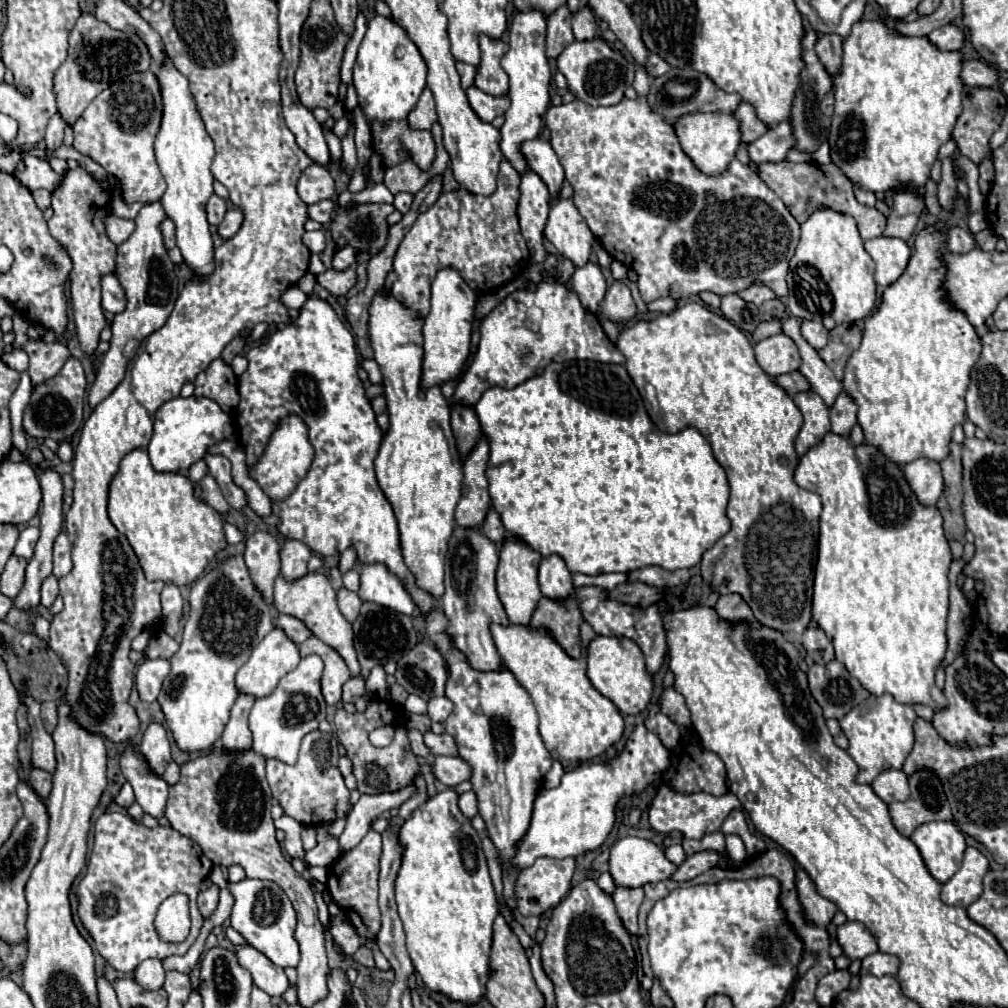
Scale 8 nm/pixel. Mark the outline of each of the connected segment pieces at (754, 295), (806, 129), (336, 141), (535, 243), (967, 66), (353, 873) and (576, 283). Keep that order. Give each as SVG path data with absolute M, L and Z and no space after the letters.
M752 284L750 288L742 290L740 296L742 296L746 302L754 302L756 306L760 306L760 304L766 302L766 300L774 300L774 298L776 298L774 292L772 292L770 288L766 288L764 284Z
M804 22L804 36L802 36L802 62L804 68L800 72L800 86L792 104L792 124L794 124L794 136L798 140L798 150L816 150L830 132L830 120L820 112L820 100L832 90L832 76L828 74L826 66L820 62L816 56L816 42L818 42L818 32L810 26L810 22Z
M324 130L326 132L326 142L328 142L328 148L330 148L330 154L334 160L340 160L342 158L342 144L340 144L340 138L330 132L330 130Z
M526 170L520 176L520 200L518 200L518 220L522 228L522 236L530 248L530 262L542 262L546 258L546 250L542 248L542 230L550 210L550 192L542 178Z
M964 60L964 72L962 80L968 86L982 86L982 88L992 88L1000 80L1000 72L986 64L984 60Z
M370 830L370 834L362 838L358 848L352 848L350 852L346 852L346 856L340 856L328 870L328 890L330 890L332 900L344 910L352 926L362 936L368 936L368 938L374 938L380 928L380 908L378 908L380 856L382 856L380 834Z
M588 262L586 266L578 268L572 276L572 290L586 310L598 314L606 294L606 280L600 272L600 266Z

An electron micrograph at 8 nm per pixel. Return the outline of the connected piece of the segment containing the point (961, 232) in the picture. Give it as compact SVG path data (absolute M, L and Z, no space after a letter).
M950 228L948 230L948 250L954 254L966 254L970 250L976 248L976 240L972 236L972 232L964 230L964 228Z

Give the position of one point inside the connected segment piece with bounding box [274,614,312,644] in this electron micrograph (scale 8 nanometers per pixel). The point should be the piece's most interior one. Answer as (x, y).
(292, 626)

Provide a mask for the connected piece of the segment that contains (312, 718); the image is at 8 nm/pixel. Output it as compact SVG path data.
M304 656L300 664L282 676L278 686L270 696L264 696L254 702L250 712L250 730L254 734L252 748L264 758L278 758L286 764L294 764L300 748L300 740L304 734L318 728L320 720L326 718L326 702L322 700L320 690L322 680L322 658L320 656Z

